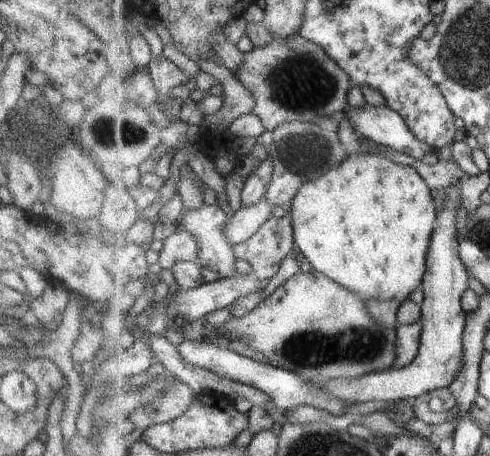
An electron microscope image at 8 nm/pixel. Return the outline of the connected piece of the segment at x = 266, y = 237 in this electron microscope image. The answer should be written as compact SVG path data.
M291 211L281 218L271 218L248 242L234 246L236 258L254 266L254 276L270 281L282 268L282 262L292 256L296 248Z

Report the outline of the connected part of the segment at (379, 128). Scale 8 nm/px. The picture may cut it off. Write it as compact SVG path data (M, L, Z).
M368 105L366 108L348 108L342 115L348 116L348 120L354 122L356 131L361 136L366 136L366 138L378 142L380 145L388 146L408 155L410 158L420 160L432 166L441 161L439 152L432 148L430 144L420 140L420 138L414 134L414 130L408 126L406 118L401 116L396 110L393 110L389 105L378 107Z

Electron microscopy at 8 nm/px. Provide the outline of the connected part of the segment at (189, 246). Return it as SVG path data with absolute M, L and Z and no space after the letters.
M179 230L165 240L165 247L154 259L156 268L166 268L171 271L180 260L192 260L199 263L198 238L188 230Z

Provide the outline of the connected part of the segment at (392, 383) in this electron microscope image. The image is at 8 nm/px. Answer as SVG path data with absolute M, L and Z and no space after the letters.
M448 186L448 200L444 204L444 210L439 212L438 228L434 230L432 236L432 246L430 246L430 254L428 254L428 272L422 286L424 286L425 299L423 300L423 332L420 334L420 343L416 348L415 357L410 366L403 369L395 369L388 367L384 370L373 372L358 378L330 379L322 381L321 386L326 386L329 393L333 397L340 400L360 404L360 402L402 402L406 398L418 398L423 394L444 388L451 387L453 382L460 376L465 367L465 350L464 337L467 329L467 310L463 307L463 296L466 290L470 288L470 272L466 262L462 260L460 254L460 232L458 232L458 210L462 210L462 190L456 186Z

